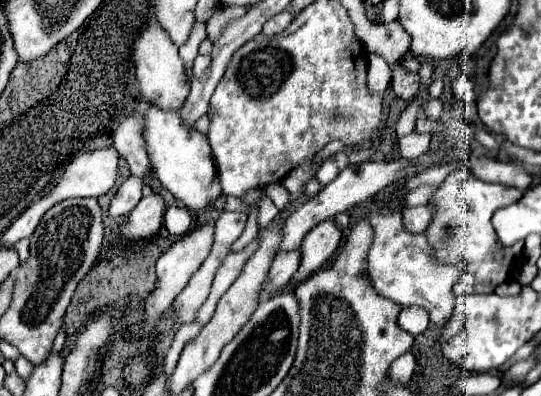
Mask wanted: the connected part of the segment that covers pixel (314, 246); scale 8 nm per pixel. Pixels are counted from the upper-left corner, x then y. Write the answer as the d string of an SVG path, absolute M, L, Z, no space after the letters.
M334 219L322 221L320 225L312 227L300 245L302 261L296 275L292 277L292 283L294 285L300 283L308 275L312 275L316 269L320 269L334 255L340 239L342 239L342 231L334 223Z

